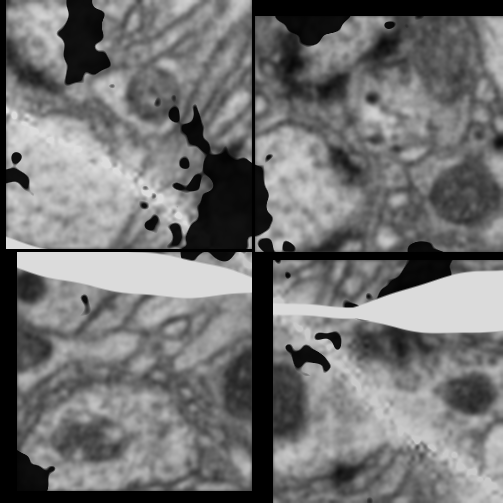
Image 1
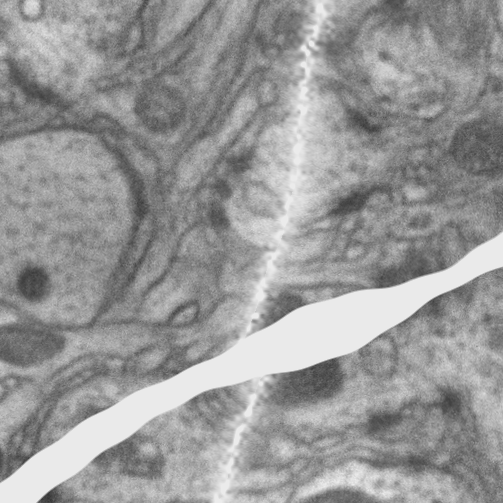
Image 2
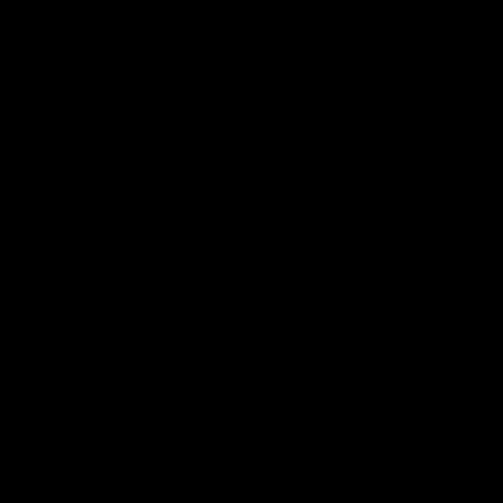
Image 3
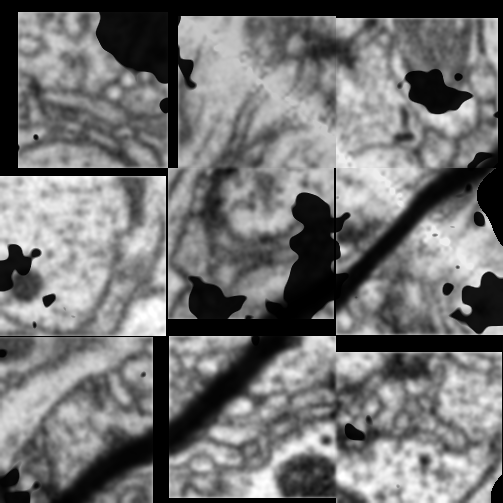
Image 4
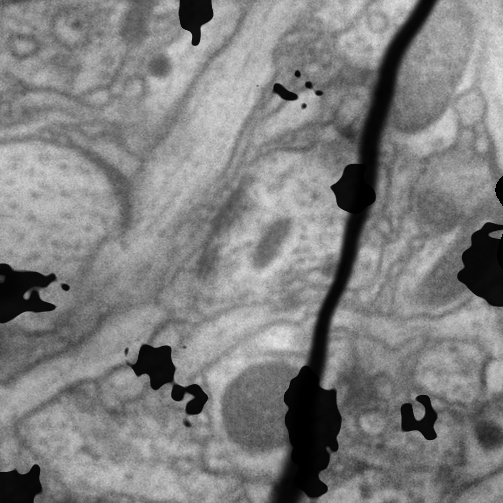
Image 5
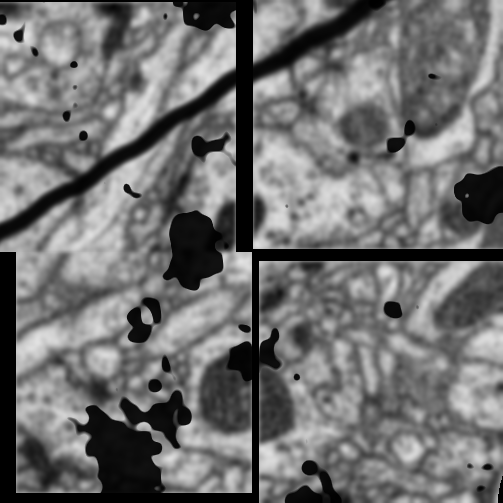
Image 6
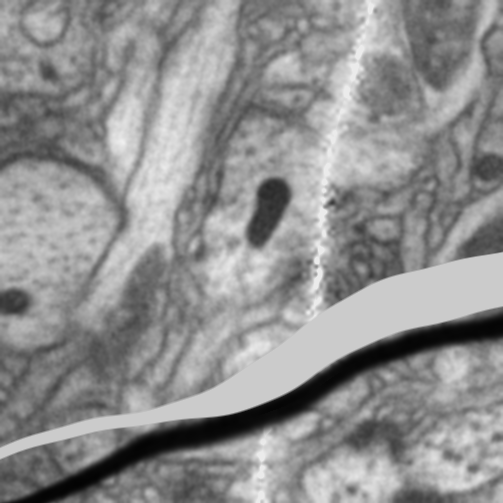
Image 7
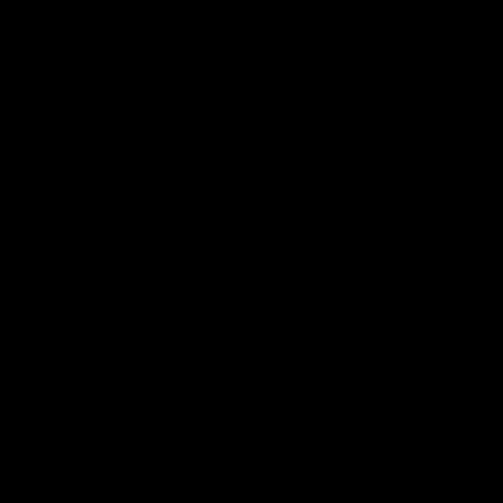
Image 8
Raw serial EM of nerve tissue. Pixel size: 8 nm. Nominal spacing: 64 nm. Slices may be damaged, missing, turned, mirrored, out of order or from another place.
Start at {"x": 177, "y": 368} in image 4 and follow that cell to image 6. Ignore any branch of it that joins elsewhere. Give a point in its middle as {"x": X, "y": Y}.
{"x": 102, "y": 361}

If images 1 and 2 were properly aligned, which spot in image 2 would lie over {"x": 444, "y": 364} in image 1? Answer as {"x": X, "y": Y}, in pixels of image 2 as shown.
{"x": 478, "y": 301}

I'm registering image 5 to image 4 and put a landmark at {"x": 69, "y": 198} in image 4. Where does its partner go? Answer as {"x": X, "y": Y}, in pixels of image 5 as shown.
{"x": 61, "y": 202}

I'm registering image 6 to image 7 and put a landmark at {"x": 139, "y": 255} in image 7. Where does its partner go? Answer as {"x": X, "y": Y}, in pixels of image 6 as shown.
{"x": 88, "y": 238}

